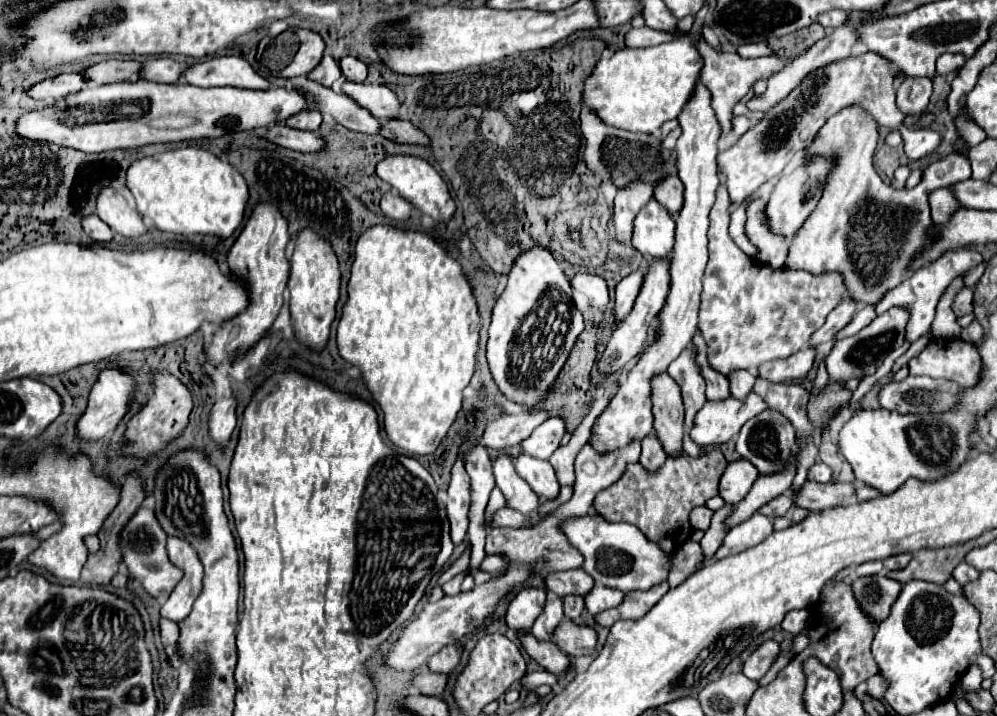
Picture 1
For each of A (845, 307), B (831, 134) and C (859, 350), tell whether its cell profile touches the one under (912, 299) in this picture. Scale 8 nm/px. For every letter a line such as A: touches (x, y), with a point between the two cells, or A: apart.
A: apart
B: touches (890, 290)
C: touches (908, 316)

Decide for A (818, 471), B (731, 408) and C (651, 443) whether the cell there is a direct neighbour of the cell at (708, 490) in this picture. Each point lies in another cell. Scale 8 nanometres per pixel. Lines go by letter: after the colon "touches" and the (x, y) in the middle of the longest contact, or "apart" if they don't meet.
A: apart
B: touches (709, 445)
C: touches (648, 468)

